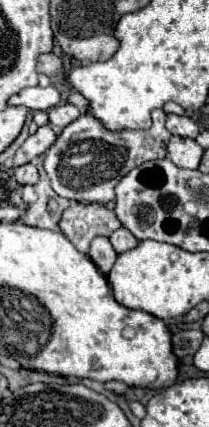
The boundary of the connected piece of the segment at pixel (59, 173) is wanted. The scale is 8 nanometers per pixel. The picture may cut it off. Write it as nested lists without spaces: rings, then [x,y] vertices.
[[[155,109],[151,113],[153,125],[143,131],[123,129],[111,131],[91,113],[79,115],[73,123],[69,123],[57,141],[49,147],[45,155],[45,171],[51,179],[51,187],[59,197],[87,203],[109,203],[115,199],[115,185],[121,177],[127,175],[129,169],[151,161],[163,159],[167,155],[167,143],[171,133],[165,129],[165,113]]]

